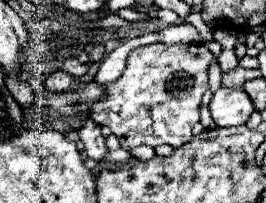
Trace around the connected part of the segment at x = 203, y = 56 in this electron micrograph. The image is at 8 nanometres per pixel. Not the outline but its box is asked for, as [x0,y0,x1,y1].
[90,44,216,150]

